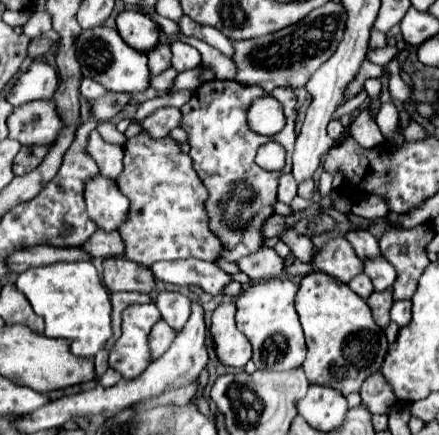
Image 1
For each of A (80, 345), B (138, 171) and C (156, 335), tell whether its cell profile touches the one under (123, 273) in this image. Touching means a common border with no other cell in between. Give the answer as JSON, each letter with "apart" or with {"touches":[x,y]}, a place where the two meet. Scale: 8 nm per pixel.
{"A":{"touches":[104,285]},"B":{"touches":[136,262]},"C":"apart"}

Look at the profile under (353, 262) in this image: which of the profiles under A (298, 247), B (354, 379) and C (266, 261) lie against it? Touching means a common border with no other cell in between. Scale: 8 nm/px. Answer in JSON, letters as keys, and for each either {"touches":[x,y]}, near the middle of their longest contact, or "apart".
{"A":{"touches":[315,257]},"B":{"touches":[331,275]},"C":"apart"}

